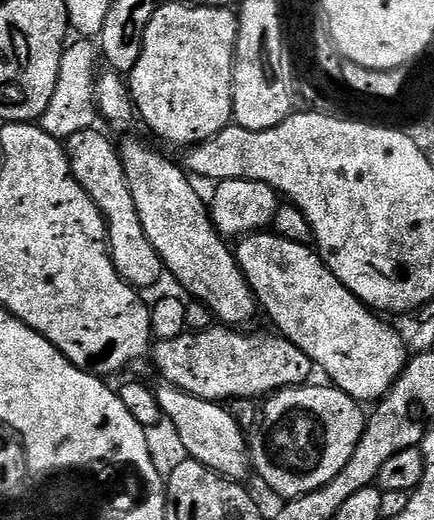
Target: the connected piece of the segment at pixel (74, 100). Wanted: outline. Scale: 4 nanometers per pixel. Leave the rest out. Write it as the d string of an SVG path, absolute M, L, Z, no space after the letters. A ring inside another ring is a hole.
M76 40L73 44L65 45L63 54L60 55L60 63L58 64L58 80L54 84L54 94L50 96L50 104L46 104L44 115L38 120L39 126L51 138L59 138L67 140L74 137L78 132L93 129L98 122L98 111L96 109L96 79L98 77L98 69L96 70L96 58L98 62L98 46L92 40Z

